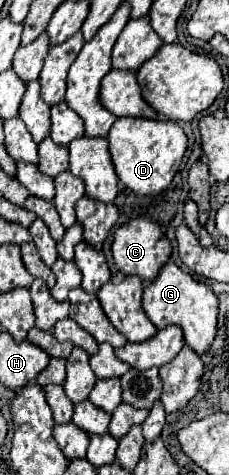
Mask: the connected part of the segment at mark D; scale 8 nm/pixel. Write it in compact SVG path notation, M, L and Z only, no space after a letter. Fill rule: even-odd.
M120 117L108 133L110 155L116 167L120 181L132 189L136 195L158 195L174 179L180 161L186 153L186 133L174 121L156 121L156 119L136 119Z

